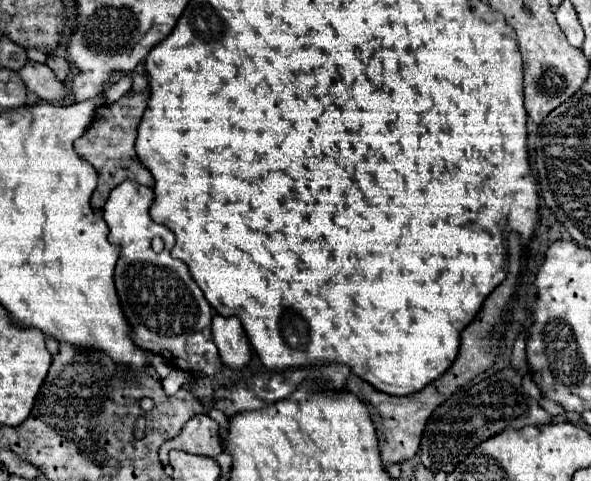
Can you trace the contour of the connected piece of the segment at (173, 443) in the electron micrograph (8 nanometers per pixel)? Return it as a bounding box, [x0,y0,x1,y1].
[159,415,225,465]

